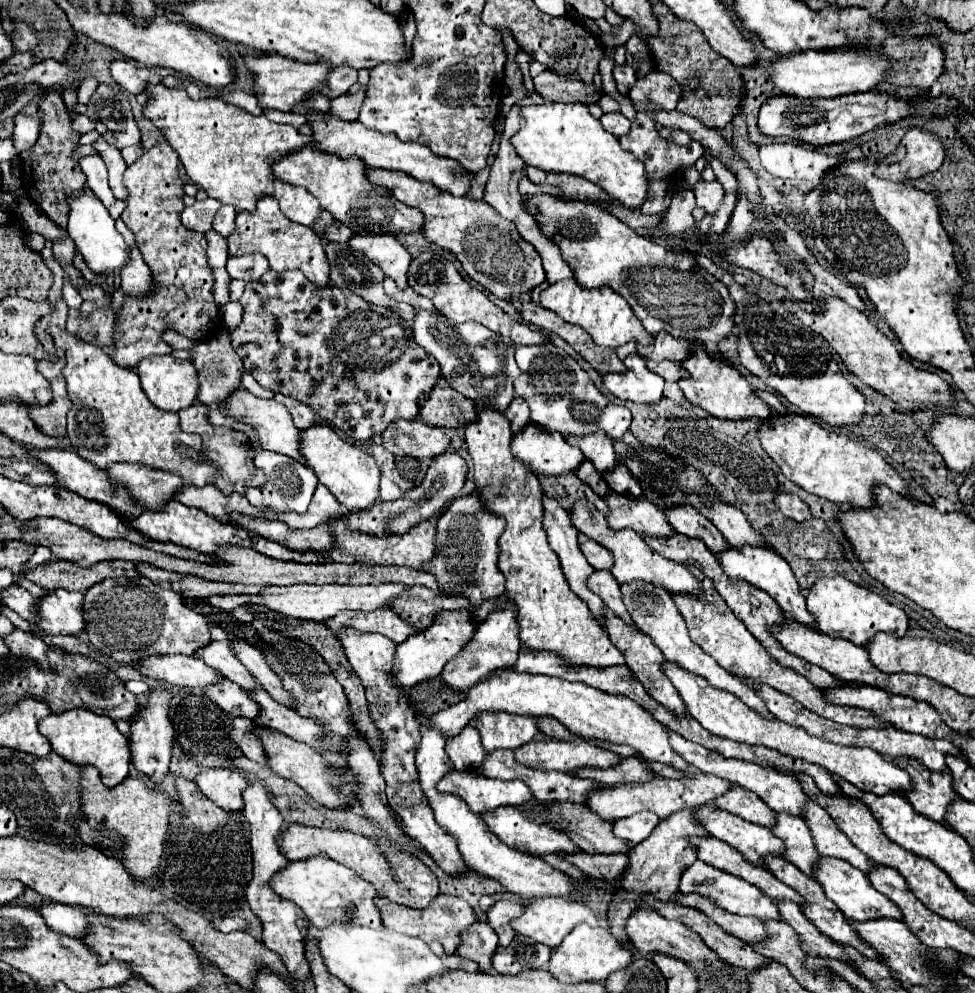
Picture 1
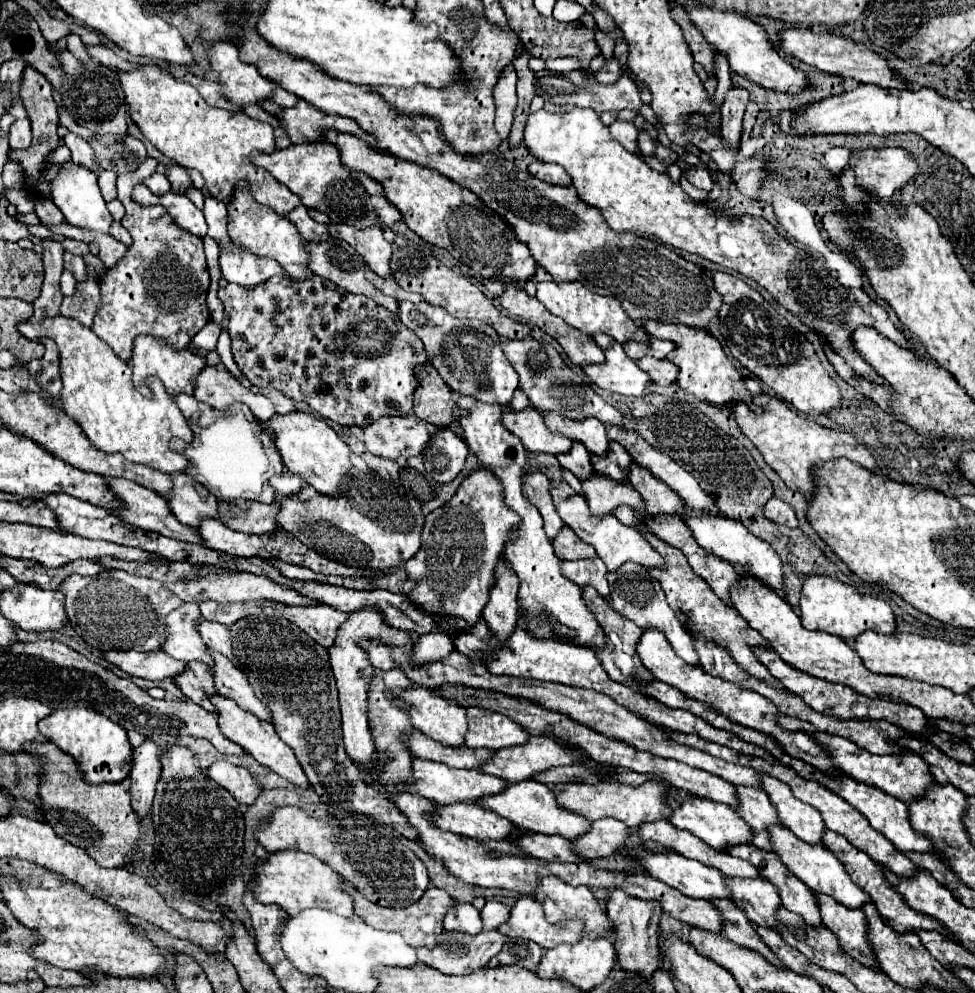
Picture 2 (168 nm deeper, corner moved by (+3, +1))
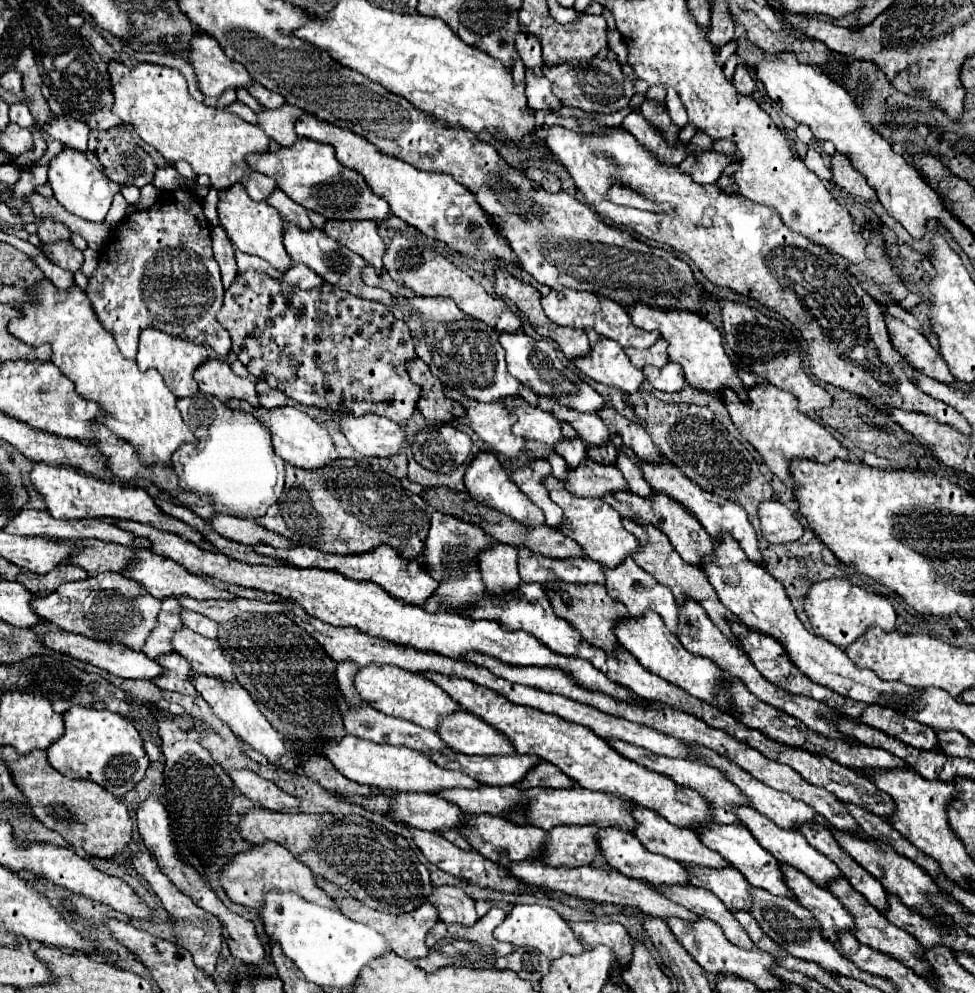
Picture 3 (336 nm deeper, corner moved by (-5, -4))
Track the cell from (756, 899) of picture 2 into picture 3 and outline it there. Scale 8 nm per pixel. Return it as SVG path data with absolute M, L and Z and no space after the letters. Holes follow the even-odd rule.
M688 866L692 868L692 886L712 890L730 912L750 912L752 908L752 892L750 884L744 878L742 872L736 868L700 868L700 866Z

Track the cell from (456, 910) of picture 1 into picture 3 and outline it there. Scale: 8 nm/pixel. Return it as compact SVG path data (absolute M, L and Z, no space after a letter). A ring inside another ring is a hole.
M320 878L320 880L318 880L318 884L320 884L320 888L324 888L324 892L328 892L328 896L336 898L336 902L340 904L340 910L342 910L348 918L352 918L352 920L356 920L356 922L362 922L362 924L366 924L366 926L374 928L376 932L380 932L380 934L388 940L388 944L390 944L392 952L396 952L398 956L402 956L402 958L406 958L406 960L416 960L416 958L428 956L426 934L434 928L434 924L436 924L436 922L440 922L440 918L438 918L438 912L436 912L436 906L434 906L434 904L424 902L420 908L416 908L416 910L414 910L414 912L410 912L410 914L392 916L392 914L384 914L384 912L378 912L378 910L372 910L372 908L364 906L360 900L354 900L354 898L352 898L346 890L342 890L340 886L336 886L336 884L332 884L332 882L324 880L324 878Z

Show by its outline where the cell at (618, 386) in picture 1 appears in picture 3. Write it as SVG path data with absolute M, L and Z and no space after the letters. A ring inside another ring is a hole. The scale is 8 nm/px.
M602 338L592 346L592 352L584 358L574 360L576 368L590 376L592 380L620 388L622 392L634 394L644 384L644 374L640 368L632 366L624 348L614 340Z

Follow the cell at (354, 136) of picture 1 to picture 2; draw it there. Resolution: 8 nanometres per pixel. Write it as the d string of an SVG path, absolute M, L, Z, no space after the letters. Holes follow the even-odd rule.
M302 99L294 107L274 113L274 117L280 121L280 127L286 129L292 143L304 143L304 139L306 141L324 141L324 133L328 129L336 129L342 133L352 133L352 135L364 139L366 143L370 143L374 149L378 149L376 139L372 135L368 135L366 131L362 131L352 119L324 113Z

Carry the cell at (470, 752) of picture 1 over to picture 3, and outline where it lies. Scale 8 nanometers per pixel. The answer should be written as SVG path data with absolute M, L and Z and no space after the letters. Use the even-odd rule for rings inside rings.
M388 666L388 668L360 668L360 676L356 676L356 690L376 710L380 710L388 716L410 720L410 722L414 722L422 728L434 730L434 732L438 730L442 718L462 710L462 706L456 700L452 700L448 694L444 694L442 688L436 686L432 680L428 680L420 674L412 674L408 670L402 670L402 668L392 668L392 666Z

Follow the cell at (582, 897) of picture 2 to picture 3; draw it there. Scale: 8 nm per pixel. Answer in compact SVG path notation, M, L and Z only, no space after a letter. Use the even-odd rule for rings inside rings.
M588 920L588 922L570 922L574 936L588 950L596 944L606 944L616 954L620 968L624 968L624 960L632 958L632 938L626 928L618 922L604 920Z

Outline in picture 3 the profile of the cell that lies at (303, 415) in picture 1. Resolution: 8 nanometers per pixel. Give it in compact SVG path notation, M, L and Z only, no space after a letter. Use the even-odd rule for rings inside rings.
M256 382L256 390L258 390L258 398L260 398L260 404L266 406L266 408L282 408L286 406L286 400L288 396L284 392L278 392L278 390L272 390L266 382Z

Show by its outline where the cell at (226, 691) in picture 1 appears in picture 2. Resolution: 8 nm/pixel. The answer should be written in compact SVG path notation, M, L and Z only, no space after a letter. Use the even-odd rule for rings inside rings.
M192 661L192 663L186 663L188 671L184 671L184 675L176 675L174 685L190 699L194 701L196 705L212 711L214 705L210 703L210 699L206 695L210 693L216 693L216 687L214 687L214 679L210 675L210 671L206 669L204 663L200 661Z

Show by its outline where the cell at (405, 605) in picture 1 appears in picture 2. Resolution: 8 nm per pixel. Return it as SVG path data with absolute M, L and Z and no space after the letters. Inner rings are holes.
M362 609L354 611L346 623L340 627L334 645L328 649L330 653L330 665L336 677L336 687L340 695L340 711L342 711L342 729L344 729L344 743L346 743L346 753L350 759L356 763L356 767L366 773L372 755L376 753L376 747L372 743L372 733L368 727L368 679L372 679L374 667L370 667L364 649L358 645L360 639L370 639L370 637L382 637L382 633L398 633L396 629L390 629L382 613L376 609Z

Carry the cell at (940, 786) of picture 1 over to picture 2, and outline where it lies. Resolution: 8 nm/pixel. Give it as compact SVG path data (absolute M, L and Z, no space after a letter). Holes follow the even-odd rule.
M780 715L780 727L788 727L788 729L800 729L804 727L804 731L812 731L812 735L816 735L816 739L820 739L820 743L824 743L824 747L832 747L832 755L836 755L836 767L840 767L840 771L844 771L846 775L850 775L856 781L868 783L868 785L876 785L882 791L886 791L888 795L904 801L904 803L912 803L914 799L922 797L924 791L928 789L930 783L934 783L934 777L928 771L928 765L924 759L920 759L920 755L912 755L912 753L904 753L902 759L900 755L872 755L864 749L860 749L856 743L848 743L848 739L836 737L836 735L820 735L820 731L816 731L810 723L798 721L796 717L786 717Z

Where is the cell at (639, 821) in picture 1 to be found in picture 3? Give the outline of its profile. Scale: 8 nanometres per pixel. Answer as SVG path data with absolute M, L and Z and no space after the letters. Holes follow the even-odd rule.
M560 826L548 832L552 840L552 852L544 856L544 864L576 868L584 864L592 864L596 854L600 854L598 846L598 826Z

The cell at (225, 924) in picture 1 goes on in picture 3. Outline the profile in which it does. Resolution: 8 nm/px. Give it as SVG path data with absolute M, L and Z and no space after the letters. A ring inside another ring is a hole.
M150 852L136 854L132 858L132 864L134 864L136 872L142 874L146 878L146 882L154 888L156 896L160 898L162 907L168 913L169 919L173 921L172 924L176 928L175 944L188 950L192 954L194 964L204 968L204 972L208 972L212 976L222 945L222 925L218 918L200 910L200 907L196 906L188 896L180 894L174 884L160 872L160 868L158 868L156 860L152 860ZM208 950L214 950L214 952L208 952Z

